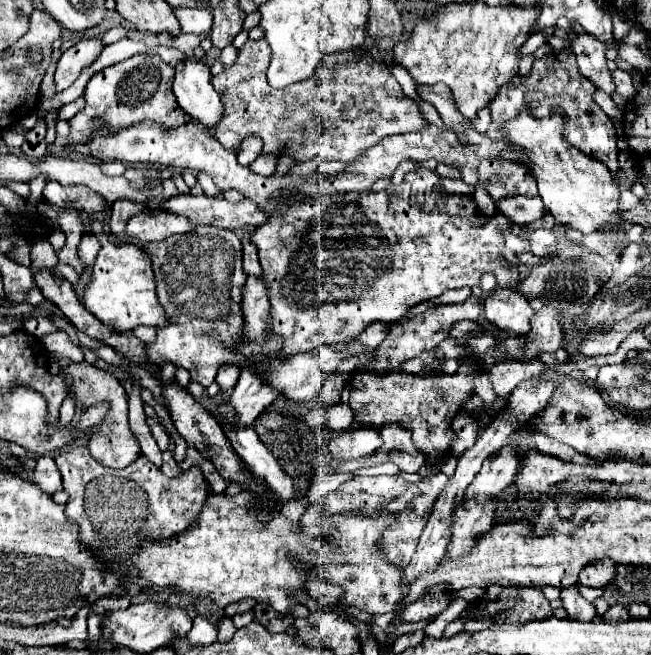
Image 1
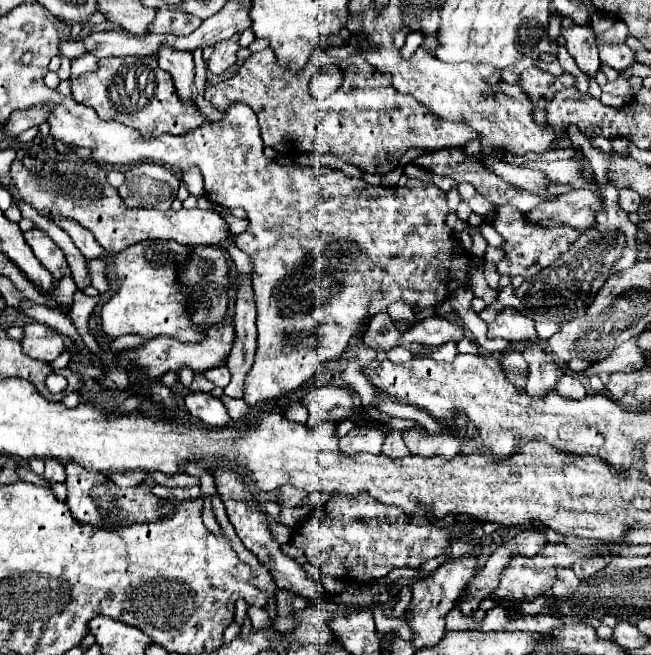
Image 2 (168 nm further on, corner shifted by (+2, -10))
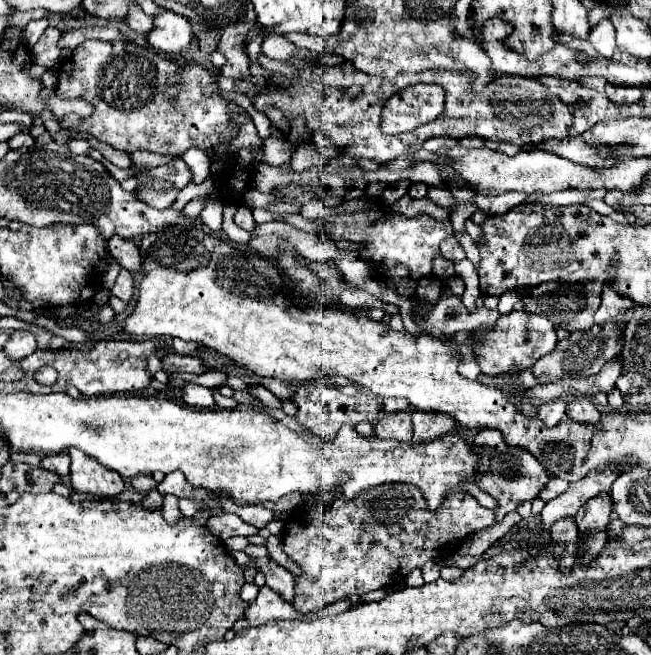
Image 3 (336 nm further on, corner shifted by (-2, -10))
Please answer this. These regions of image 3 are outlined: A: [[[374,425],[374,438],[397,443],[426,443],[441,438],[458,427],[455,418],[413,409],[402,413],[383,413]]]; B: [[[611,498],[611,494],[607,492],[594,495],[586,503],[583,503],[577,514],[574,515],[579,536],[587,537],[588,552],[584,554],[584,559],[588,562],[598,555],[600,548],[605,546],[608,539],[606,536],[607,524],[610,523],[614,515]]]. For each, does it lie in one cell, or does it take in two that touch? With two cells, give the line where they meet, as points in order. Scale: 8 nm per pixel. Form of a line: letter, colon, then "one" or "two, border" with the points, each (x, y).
A: two, border (412, 411), (411, 427), (411, 442)
B: one

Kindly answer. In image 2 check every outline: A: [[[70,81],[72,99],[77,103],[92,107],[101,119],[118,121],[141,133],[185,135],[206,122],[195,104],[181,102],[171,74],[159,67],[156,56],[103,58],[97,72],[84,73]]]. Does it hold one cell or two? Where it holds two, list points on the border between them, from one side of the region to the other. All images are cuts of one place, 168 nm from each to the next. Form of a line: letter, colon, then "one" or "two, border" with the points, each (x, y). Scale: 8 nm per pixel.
A: one

